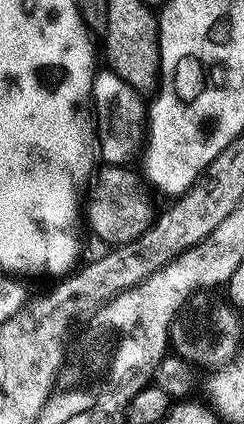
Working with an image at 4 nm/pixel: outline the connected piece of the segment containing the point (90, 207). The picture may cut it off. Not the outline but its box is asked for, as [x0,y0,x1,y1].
[87,164,153,246]

